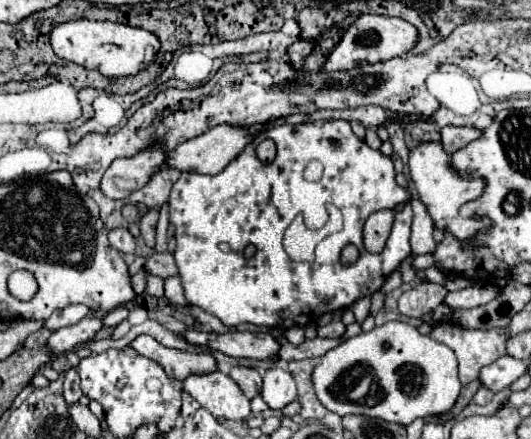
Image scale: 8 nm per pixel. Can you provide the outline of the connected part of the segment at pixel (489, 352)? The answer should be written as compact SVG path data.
M444 323L436 325L430 337L436 339L438 343L448 345L456 353L460 381L466 385L478 379L482 367L506 355L508 329L496 327L482 331L482 329L466 329L456 323Z

